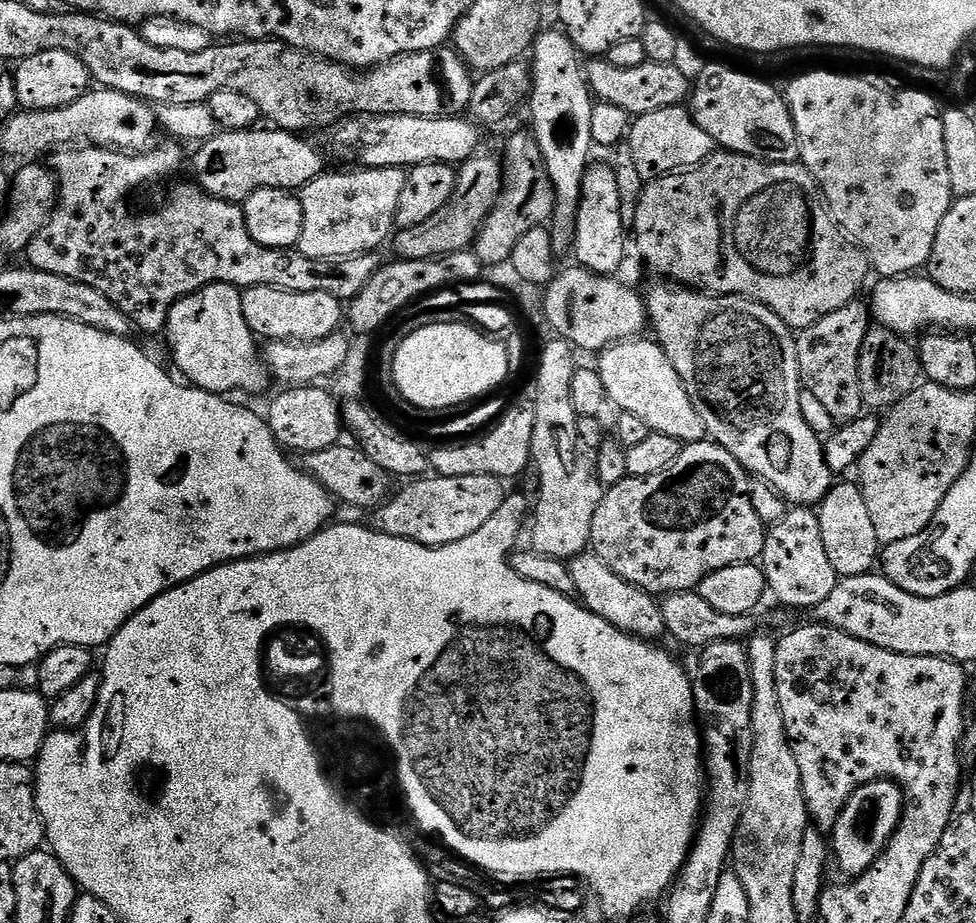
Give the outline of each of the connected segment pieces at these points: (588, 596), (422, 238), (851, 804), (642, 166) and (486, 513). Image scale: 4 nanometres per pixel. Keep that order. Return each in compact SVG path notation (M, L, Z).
M594 554L577 556L568 564L568 572L574 578L576 596L584 607L598 614L598 618L610 622L610 626L619 632L627 632L630 636L649 642L655 641L655 636L665 635L660 600L651 592L618 578L618 574L614 574L614 570L610 570L610 566L606 566Z
M477 154L464 164L459 165L456 173L456 189L454 190L454 194L450 198L450 202L446 202L446 206L442 206L442 210L438 210L434 214L434 218L426 218L426 222L421 222L419 226L401 228L395 233L395 255L399 259L434 260L449 256L455 252L463 252L473 247L476 235L480 232L481 226L484 225L484 219L492 213L492 207L496 205L496 199L500 197L500 186L502 183L501 161L497 157L495 160L492 156L484 155Z
M875 780L854 790L830 830L830 856L835 866L837 864L845 872L845 877L860 876L883 854L884 848L892 841L892 835L900 824L902 813L904 793L891 780Z
M684 106L654 110L654 114L635 117L626 142L632 151L634 166L638 166L638 174L646 182L691 170L703 164L714 152L710 134L694 122L691 111Z
M432 474L405 484L408 485L401 492L399 489L388 497L386 503L375 509L375 527L394 538L407 538L427 548L446 546L450 542L462 542L462 538L470 538L474 530L482 530L482 526L486 526L486 522L494 518L496 508L502 506L506 495L505 481L490 474Z

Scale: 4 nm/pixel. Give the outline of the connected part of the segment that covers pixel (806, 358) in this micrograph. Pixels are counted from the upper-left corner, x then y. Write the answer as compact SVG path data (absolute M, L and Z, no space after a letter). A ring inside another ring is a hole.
M863 299L850 301L842 310L826 314L796 336L798 370L803 391L815 394L830 413L833 425L849 424L865 411L862 382L858 378L860 355L870 327L870 308Z

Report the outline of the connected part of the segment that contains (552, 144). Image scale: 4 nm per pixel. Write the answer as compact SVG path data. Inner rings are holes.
M563 30L555 31L541 31L532 44L532 91L526 101L526 109L528 108L529 114L532 115L530 131L538 142L538 150L542 150L546 174L550 174L550 182L556 187L550 227L554 238L554 250L557 254L564 254L571 253L576 243L576 219L582 182L590 163L588 155L594 152L590 134L594 97L588 88L586 68L574 42L570 42Z

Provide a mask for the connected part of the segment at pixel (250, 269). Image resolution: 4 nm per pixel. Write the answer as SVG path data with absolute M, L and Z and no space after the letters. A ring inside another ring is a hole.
M176 142L168 143L135 154L99 146L72 146L51 153L50 168L58 189L56 208L34 242L30 242L26 253L27 263L39 272L58 274L62 278L94 286L94 290L106 294L106 298L110 298L110 302L114 302L114 306L126 314L133 329L160 333L167 329L170 310L183 296L189 296L191 292L211 284L229 284L241 290L254 286L274 286L278 290L298 294L334 294L334 298L350 302L362 291L366 282L374 278L382 263L376 252L363 252L346 258L306 258L306 254L299 250L267 248L254 242L246 230L246 218L241 205L209 196L203 188L192 182L178 185L157 212L131 216L128 213L128 195L131 192L155 180L166 179L183 164L185 167L186 156L184 160L184 152L180 149L183 147Z

